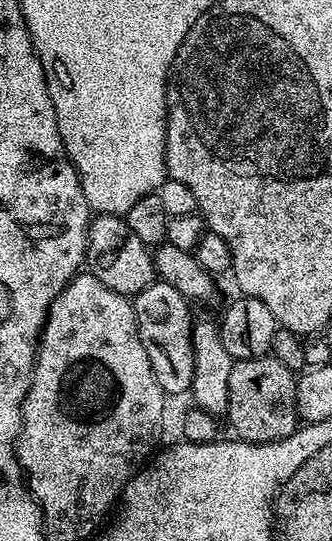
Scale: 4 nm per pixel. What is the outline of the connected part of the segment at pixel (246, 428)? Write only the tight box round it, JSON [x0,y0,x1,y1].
[227,354,299,444]

